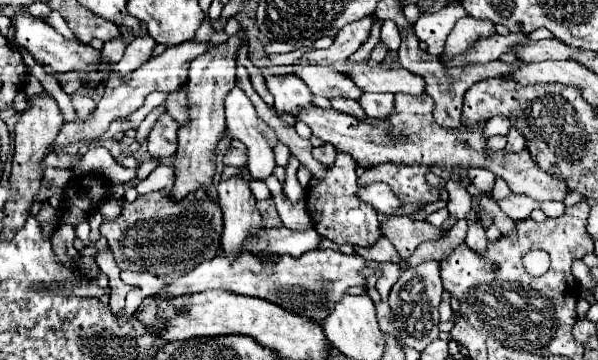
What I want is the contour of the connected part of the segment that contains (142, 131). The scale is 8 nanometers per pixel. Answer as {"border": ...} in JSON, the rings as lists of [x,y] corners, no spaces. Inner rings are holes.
{"border":[[[164,103],[159,105],[159,107],[153,109],[153,111],[149,115],[147,115],[147,117],[141,122],[141,124],[136,129],[136,141],[143,143],[147,140],[147,137],[151,129],[153,128],[153,125],[161,116],[161,113],[164,112],[163,107],[165,107]]]}

